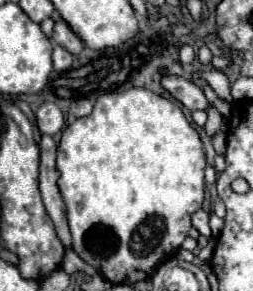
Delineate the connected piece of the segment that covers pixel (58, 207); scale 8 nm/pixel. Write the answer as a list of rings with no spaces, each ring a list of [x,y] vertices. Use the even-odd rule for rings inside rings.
[[[43,135],[39,149],[41,149],[39,189],[43,195],[43,203],[45,203],[47,215],[51,217],[51,221],[55,225],[59,241],[67,249],[71,249],[73,245],[71,245],[71,233],[69,233],[69,225],[67,225],[67,209],[65,209],[65,203],[63,203],[59,187],[57,187],[59,171],[55,167],[55,141],[49,135]]]

